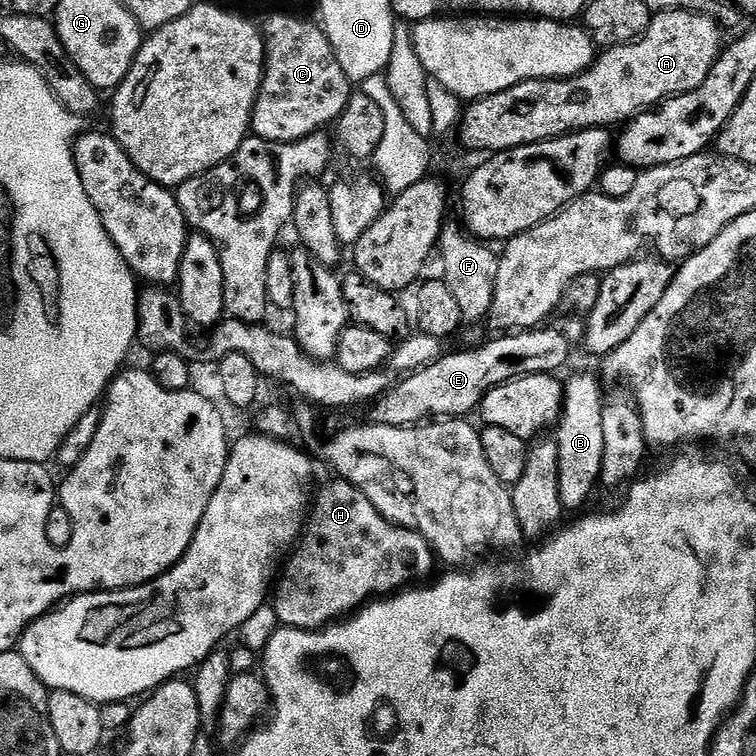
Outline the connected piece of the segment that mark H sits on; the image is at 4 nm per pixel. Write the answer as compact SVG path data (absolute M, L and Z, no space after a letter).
M332 478L319 492L320 489L311 501L306 527L279 573L280 585L276 588L274 607L283 627L309 630L323 628L347 617L365 602L381 594L395 593L413 582L427 581L433 575L432 567L438 564L438 560L426 538L422 538L422 534L414 530L382 518L382 514L374 510L370 498L366 498L362 490L358 490L347 480Z

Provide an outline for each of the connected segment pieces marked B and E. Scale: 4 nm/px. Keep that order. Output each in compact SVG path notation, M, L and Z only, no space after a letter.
M588 372L574 374L564 382L563 410L554 439L558 446L559 500L568 512L587 502L600 479L604 447L602 414L605 403L599 383L599 377Z
M548 327L500 334L495 337L497 340L488 340L481 348L452 352L449 356L441 354L434 363L405 375L397 388L385 387L382 395L370 405L371 423L410 428L429 418L468 418L479 409L480 399L494 386L502 386L502 382L530 374L559 373L572 348L558 329Z

